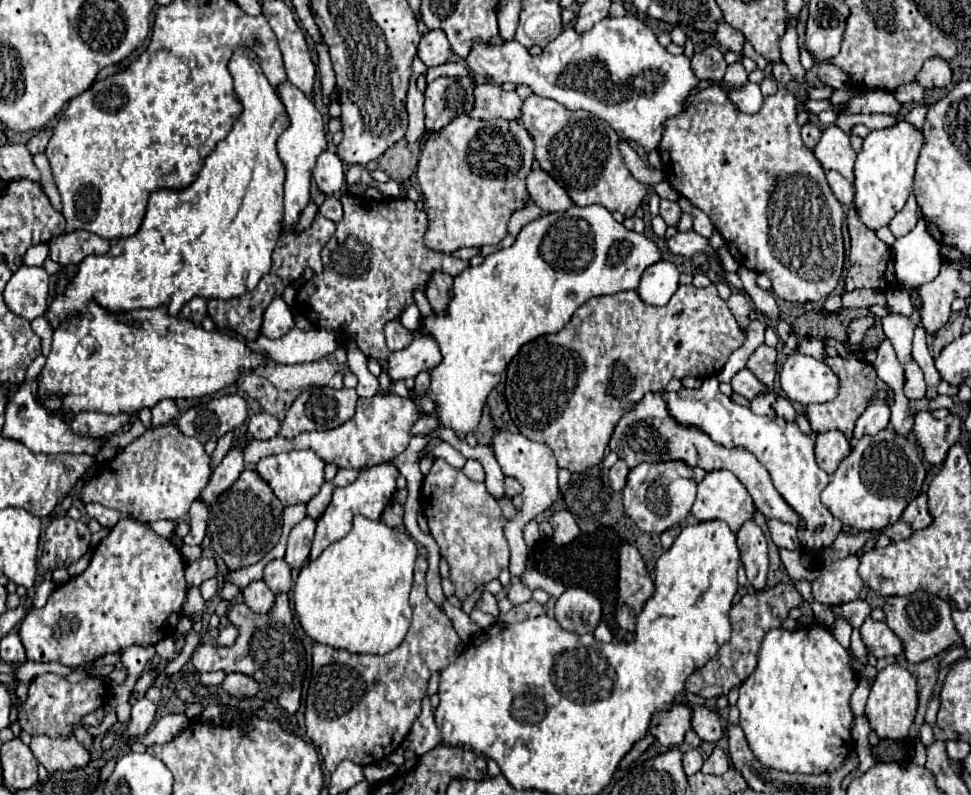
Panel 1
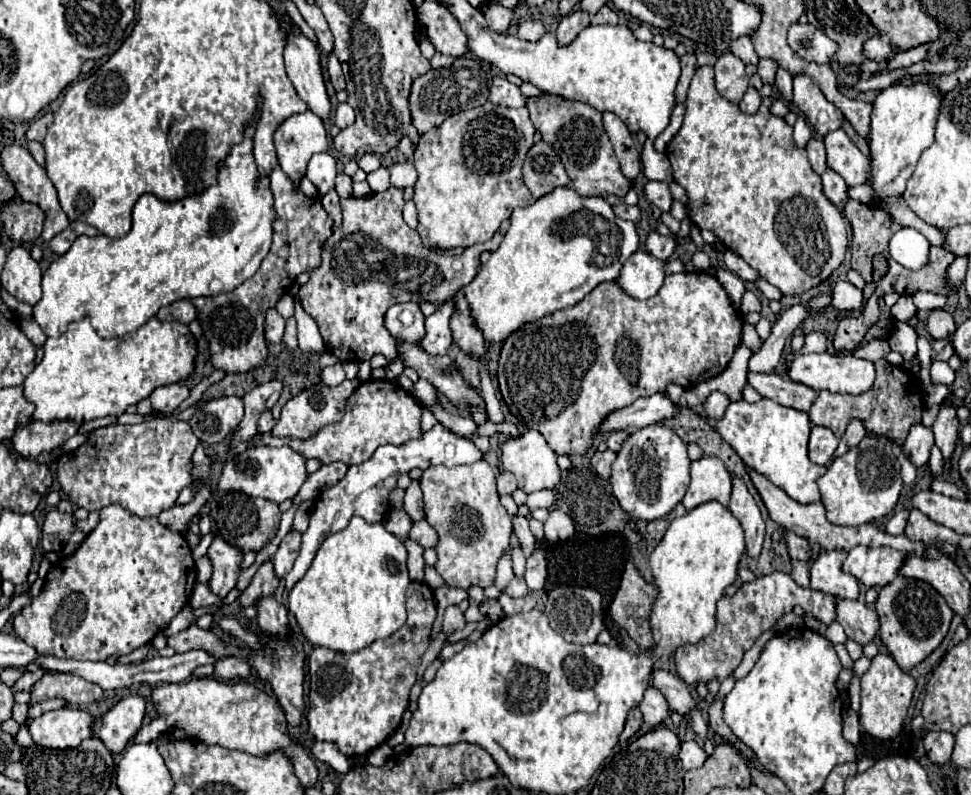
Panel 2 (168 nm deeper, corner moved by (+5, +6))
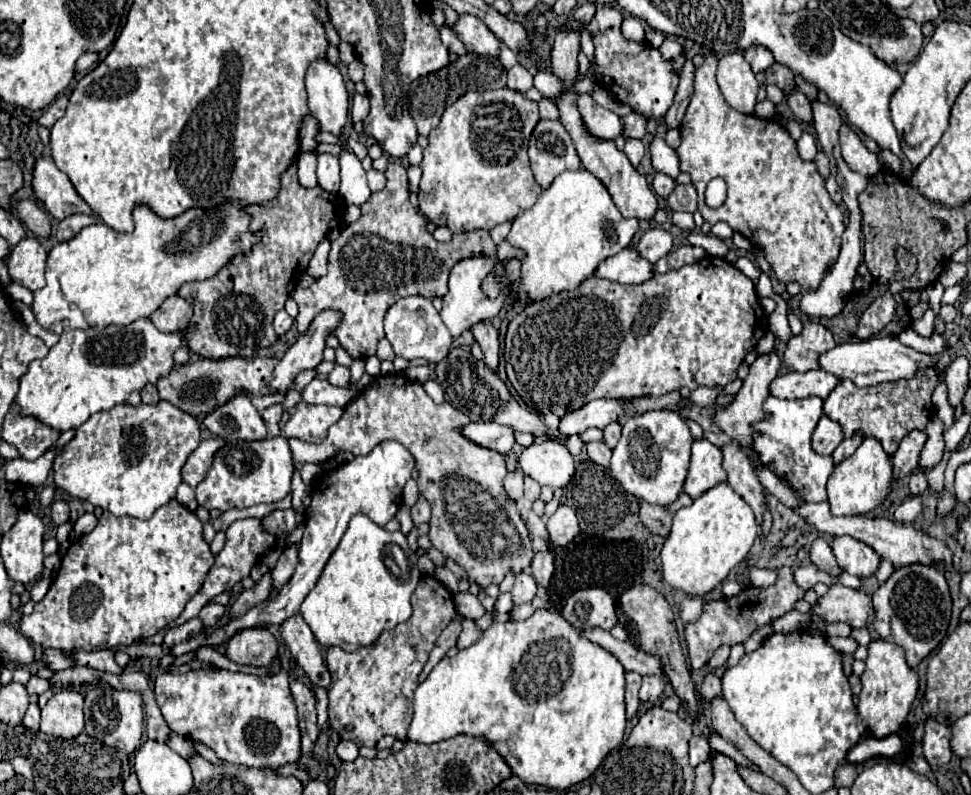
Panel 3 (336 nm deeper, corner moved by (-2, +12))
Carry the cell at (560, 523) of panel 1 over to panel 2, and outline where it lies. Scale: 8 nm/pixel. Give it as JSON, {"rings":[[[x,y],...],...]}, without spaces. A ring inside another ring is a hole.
{"rings":[[[551,510],[549,518],[545,520],[545,542],[555,544],[571,538],[575,532],[571,518],[562,510]]]}

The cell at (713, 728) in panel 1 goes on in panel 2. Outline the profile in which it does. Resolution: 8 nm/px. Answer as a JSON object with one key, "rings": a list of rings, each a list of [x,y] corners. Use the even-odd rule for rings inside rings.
{"rings":[[[655,668],[651,672],[651,686],[655,686],[665,696],[671,710],[675,710],[683,716],[687,716],[689,710],[695,706],[695,700],[691,698],[687,684],[681,678],[673,676],[671,672]]]}

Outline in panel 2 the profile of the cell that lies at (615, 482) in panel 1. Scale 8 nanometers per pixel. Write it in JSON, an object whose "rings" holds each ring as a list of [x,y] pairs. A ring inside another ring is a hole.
{"rings":[[[605,450],[605,452],[595,452],[595,454],[593,454],[593,458],[591,458],[591,464],[593,464],[595,472],[597,472],[603,480],[609,480],[613,460],[615,460],[615,452]]]}

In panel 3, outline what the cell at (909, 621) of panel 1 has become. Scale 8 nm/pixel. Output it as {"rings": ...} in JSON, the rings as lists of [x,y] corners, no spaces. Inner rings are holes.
{"rings":[[[912,564],[898,568],[874,592],[876,620],[874,628],[880,638],[904,648],[910,668],[916,668],[944,638],[952,614],[952,596],[942,572],[930,566]]]}

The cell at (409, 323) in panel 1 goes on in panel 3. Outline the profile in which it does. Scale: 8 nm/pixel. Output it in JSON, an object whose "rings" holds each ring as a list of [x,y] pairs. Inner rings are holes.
{"rings":[[[424,296],[400,298],[394,306],[390,306],[386,320],[384,320],[384,330],[386,330],[386,338],[392,344],[396,356],[402,356],[406,360],[424,358],[428,362],[438,362],[438,360],[446,358],[446,354],[450,352],[450,346],[452,346],[452,336],[450,336],[448,328],[444,326],[444,322],[442,322],[440,314],[436,312],[436,308],[432,306],[432,302]]]}

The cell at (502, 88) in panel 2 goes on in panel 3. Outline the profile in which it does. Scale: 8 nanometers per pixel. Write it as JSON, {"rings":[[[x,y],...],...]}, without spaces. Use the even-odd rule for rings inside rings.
{"rings":[[[516,64],[514,68],[508,70],[508,88],[522,94],[528,92],[532,88],[532,74],[524,66]]]}

